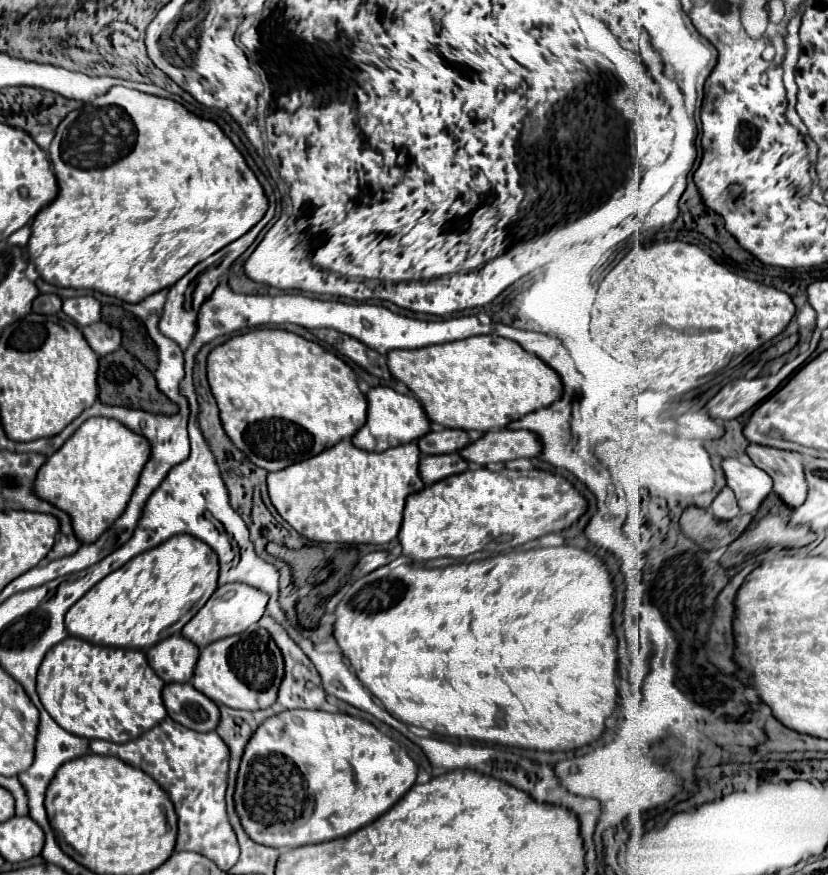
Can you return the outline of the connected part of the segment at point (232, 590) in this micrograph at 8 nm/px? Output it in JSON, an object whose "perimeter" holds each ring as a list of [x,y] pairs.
{"perimeter":[[[224,584],[210,596],[204,608],[198,610],[198,614],[182,628],[182,634],[188,640],[192,640],[196,646],[206,646],[214,640],[240,634],[262,618],[262,614],[266,612],[266,604],[268,604],[268,596],[262,590],[256,590],[248,584]]]}

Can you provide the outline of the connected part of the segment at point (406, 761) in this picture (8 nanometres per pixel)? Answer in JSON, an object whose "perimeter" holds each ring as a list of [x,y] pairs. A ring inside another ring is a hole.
{"perimeter":[[[286,710],[286,712],[280,712],[278,716],[268,718],[262,726],[258,726],[254,736],[250,738],[250,742],[246,746],[246,752],[242,756],[234,800],[236,800],[236,812],[240,814],[242,826],[252,840],[256,840],[258,844],[272,846],[272,848],[286,848],[286,846],[296,848],[296,846],[306,846],[306,844],[316,844],[316,842],[342,838],[342,836],[348,836],[348,834],[356,832],[358,828],[374,822],[384,812],[388,812],[414,786],[416,776],[418,776],[418,766],[408,756],[408,752],[396,740],[392,740],[390,736],[380,732],[370,722],[364,722],[364,720],[348,716],[348,714],[332,714],[332,712],[322,712],[322,710]]]}

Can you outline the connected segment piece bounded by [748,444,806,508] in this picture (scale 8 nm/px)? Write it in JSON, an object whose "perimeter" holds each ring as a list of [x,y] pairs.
{"perimeter":[[[762,444],[748,446],[750,460],[774,480],[774,492],[792,508],[806,500],[802,454]]]}

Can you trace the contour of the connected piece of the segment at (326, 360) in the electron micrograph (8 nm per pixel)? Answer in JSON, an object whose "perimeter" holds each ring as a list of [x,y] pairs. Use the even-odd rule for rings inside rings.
{"perimeter":[[[252,330],[216,346],[208,356],[208,382],[218,402],[226,434],[250,462],[268,472],[314,458],[340,440],[352,438],[366,424],[368,402],[358,388],[356,372],[338,354],[288,330]]]}

